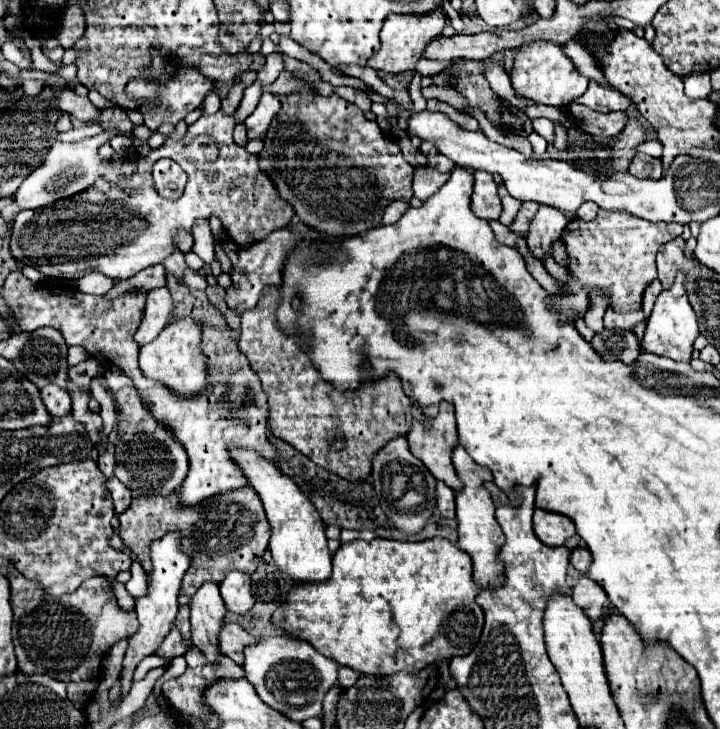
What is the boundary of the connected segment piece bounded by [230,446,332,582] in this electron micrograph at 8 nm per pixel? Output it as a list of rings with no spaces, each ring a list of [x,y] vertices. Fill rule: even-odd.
[[[236,448],[230,450],[232,460],[238,464],[242,474],[248,478],[250,486],[260,496],[268,522],[272,526],[272,538],[270,538],[270,552],[274,558],[274,564],[290,574],[294,582],[324,582],[330,578],[332,572],[332,556],[326,546],[324,536],[324,522],[320,514],[316,512],[314,504],[308,500],[308,496],[298,488],[298,484],[288,478],[278,466],[274,466],[270,460],[262,458],[254,450]]]

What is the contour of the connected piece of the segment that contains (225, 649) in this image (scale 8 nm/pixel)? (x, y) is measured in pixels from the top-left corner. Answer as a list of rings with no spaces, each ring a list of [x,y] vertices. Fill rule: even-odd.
[[[226,624],[220,630],[220,652],[224,656],[230,656],[236,664],[244,662],[244,646],[258,642],[254,636],[250,636],[244,628],[238,624]]]

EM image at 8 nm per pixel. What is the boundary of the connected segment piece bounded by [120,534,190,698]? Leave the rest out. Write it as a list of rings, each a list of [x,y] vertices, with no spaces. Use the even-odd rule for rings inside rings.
[[[166,534],[164,538],[152,542],[150,546],[150,556],[152,556],[152,572],[148,574],[148,596],[138,598],[136,604],[136,614],[140,620],[140,630],[128,640],[128,650],[124,656],[124,668],[120,674],[120,698],[124,698],[130,692],[132,686],[132,676],[136,666],[140,664],[142,658],[156,654],[156,650],[160,648],[160,644],[164,642],[166,634],[172,628],[172,622],[178,614],[178,590],[180,590],[180,582],[184,572],[190,566],[190,558],[180,550],[180,534]]]

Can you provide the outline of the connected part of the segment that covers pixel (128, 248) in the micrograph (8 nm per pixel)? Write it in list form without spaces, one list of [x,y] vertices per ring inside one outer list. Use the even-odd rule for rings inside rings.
[[[218,110],[212,116],[202,116],[198,122],[188,126],[188,132],[182,140],[176,142],[168,138],[166,144],[160,150],[152,150],[146,160],[134,154],[132,158],[138,172],[132,178],[120,174],[120,178],[124,178],[124,186],[108,186],[106,182],[96,182],[92,190],[84,190],[84,194],[76,198],[52,202],[52,206],[46,206],[44,210],[22,210],[12,224],[12,240],[10,240],[12,258],[24,266],[32,266],[40,270],[46,278],[78,280],[88,272],[100,272],[112,280],[128,280],[136,272],[164,262],[164,258],[168,258],[174,252],[172,230],[178,226],[192,230],[194,220],[200,218],[208,220],[210,216],[220,218],[224,230],[230,232],[232,240],[240,244],[240,248],[246,248],[252,242],[266,238],[274,230],[284,228],[294,218],[294,210],[288,208],[288,204],[276,194],[276,188],[272,186],[270,178],[266,178],[266,174],[258,168],[256,156],[236,146],[236,142],[232,140],[234,126],[236,126],[234,116],[226,116],[222,110]],[[160,158],[170,158],[178,162],[182,170],[188,174],[188,184],[178,200],[160,198],[154,188],[152,166]],[[208,172],[216,172],[218,176],[214,180],[208,180],[206,178]]]

